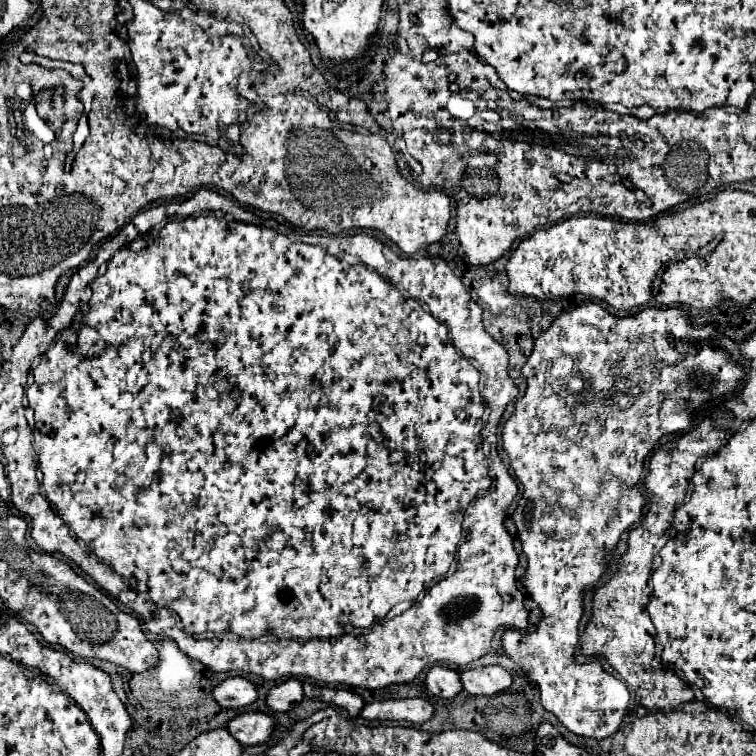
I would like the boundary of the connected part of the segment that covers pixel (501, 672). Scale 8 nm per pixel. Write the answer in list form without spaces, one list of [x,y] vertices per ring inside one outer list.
[[[487,665],[475,669],[463,669],[461,673],[463,689],[471,695],[495,695],[511,685],[511,673],[501,665]]]

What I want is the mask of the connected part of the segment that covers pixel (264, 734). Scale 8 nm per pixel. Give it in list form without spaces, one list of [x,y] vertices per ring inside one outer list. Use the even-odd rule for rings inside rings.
[[[241,713],[227,721],[227,731],[241,743],[241,745],[257,745],[265,743],[273,731],[273,717],[265,713]]]

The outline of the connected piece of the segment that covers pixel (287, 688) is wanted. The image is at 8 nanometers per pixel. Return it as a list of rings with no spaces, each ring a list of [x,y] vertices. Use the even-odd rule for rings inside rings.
[[[287,679],[285,683],[279,683],[275,687],[269,689],[267,693],[267,707],[273,711],[289,711],[291,707],[295,707],[299,701],[303,699],[303,689],[301,689],[301,681],[297,679]]]

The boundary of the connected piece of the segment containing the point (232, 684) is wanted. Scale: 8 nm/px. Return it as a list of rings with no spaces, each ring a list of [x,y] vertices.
[[[229,677],[213,687],[213,697],[221,707],[245,707],[257,699],[257,691],[247,679]]]

